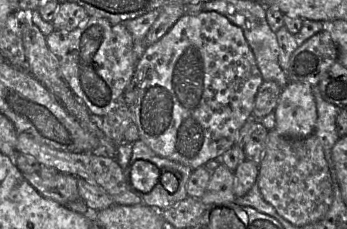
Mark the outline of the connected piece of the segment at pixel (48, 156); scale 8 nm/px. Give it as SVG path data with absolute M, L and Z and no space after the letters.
M18 133L16 143L17 153L33 156L41 166L55 168L58 173L70 174L77 178L85 179L103 188L117 205L138 205L143 204L141 198L136 195L126 183L123 169L116 159L97 152L74 153L52 148L37 141L27 133Z

